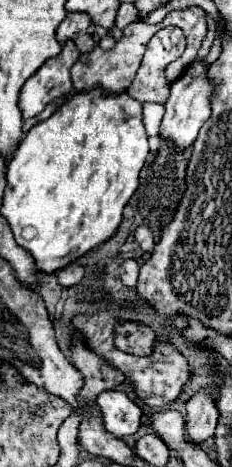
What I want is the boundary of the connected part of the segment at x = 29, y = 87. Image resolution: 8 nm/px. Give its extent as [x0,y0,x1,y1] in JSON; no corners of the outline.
[19,41,79,117]

